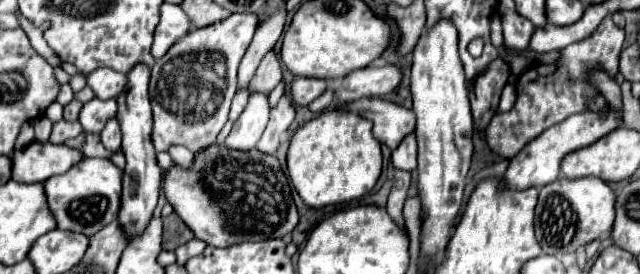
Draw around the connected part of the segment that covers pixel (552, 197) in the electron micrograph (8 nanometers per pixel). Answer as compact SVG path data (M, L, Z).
M597 177L567 179L557 181L539 189L539 201L535 207L535 237L543 253L561 257L573 253L579 245L587 245L603 233L611 233L615 219L615 193L611 187Z

